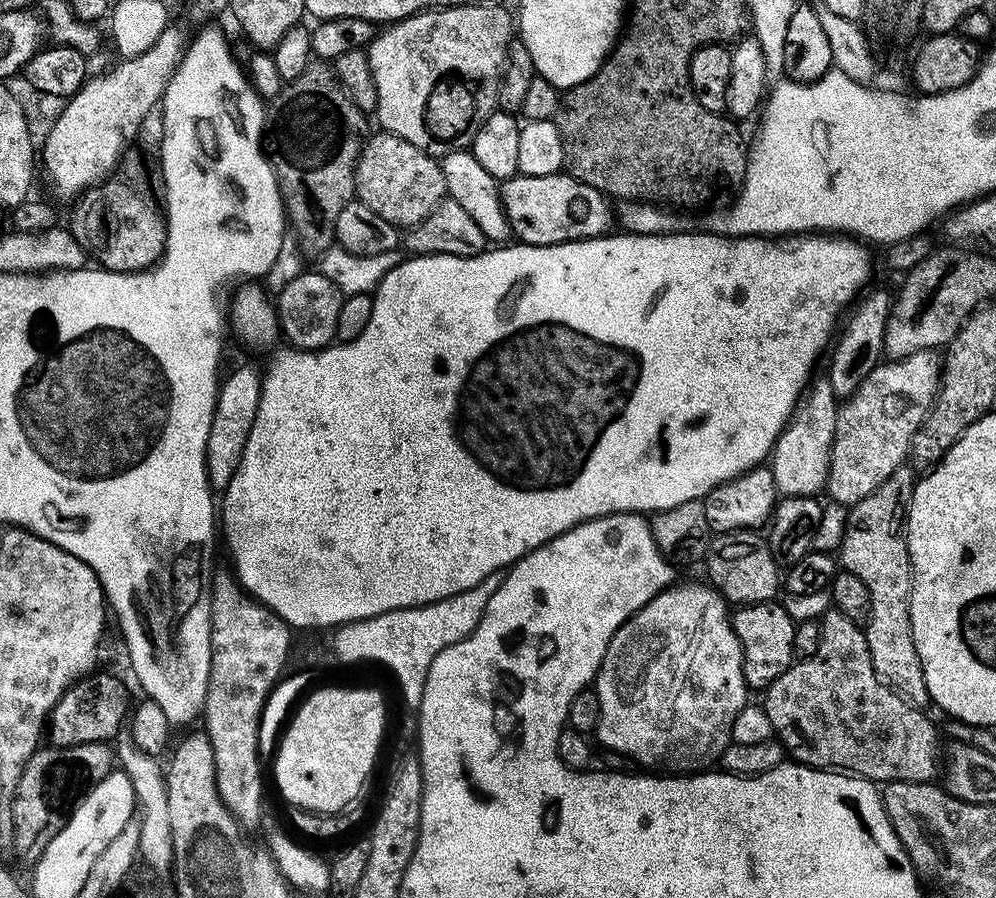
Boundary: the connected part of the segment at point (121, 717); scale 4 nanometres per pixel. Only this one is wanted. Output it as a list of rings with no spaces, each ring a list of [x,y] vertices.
[[[89,674],[77,680],[49,712],[46,740],[51,747],[69,748],[86,742],[108,742],[122,731],[130,716],[130,695],[127,688],[114,676],[96,675]]]

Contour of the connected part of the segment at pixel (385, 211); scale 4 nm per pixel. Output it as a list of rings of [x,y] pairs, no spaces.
[[[383,130],[373,133],[356,163],[355,197],[386,222],[407,230],[424,221],[447,195],[441,163],[405,139]]]

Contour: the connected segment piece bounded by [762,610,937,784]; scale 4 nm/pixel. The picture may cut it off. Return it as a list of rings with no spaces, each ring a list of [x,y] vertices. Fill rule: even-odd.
[[[831,610],[822,616],[824,625],[820,628],[820,645],[816,648],[813,656],[808,656],[805,660],[797,659],[790,667],[785,670],[781,676],[777,676],[775,680],[767,685],[768,688],[764,692],[764,700],[762,706],[766,710],[766,718],[770,718],[770,726],[772,727],[775,739],[784,745],[787,755],[793,761],[806,764],[810,768],[823,768],[825,770],[843,770],[848,774],[863,776],[866,780],[871,780],[878,784],[885,784],[890,781],[906,781],[915,784],[927,784],[935,781],[936,777],[936,728],[933,722],[927,717],[928,714],[909,704],[903,698],[894,693],[893,690],[884,686],[875,676],[874,666],[870,658],[870,646],[865,629],[859,623],[850,618],[846,618],[846,614]]]

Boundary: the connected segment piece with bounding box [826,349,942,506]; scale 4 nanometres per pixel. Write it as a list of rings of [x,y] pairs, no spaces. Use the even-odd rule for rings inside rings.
[[[930,349],[901,360],[881,362],[856,393],[839,405],[826,485],[834,503],[858,503],[909,459],[914,434],[924,425],[936,400],[941,371],[941,353]]]

